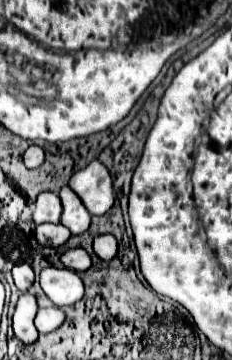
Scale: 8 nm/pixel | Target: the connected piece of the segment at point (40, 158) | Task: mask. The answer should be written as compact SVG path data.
M30 145L26 149L26 153L24 153L24 165L28 169L34 169L34 167L38 167L42 163L44 163L44 149L38 147L38 145Z

